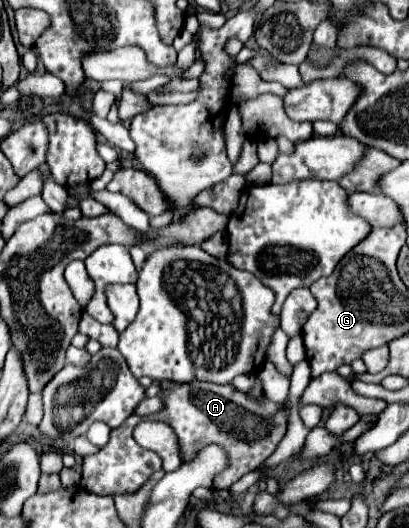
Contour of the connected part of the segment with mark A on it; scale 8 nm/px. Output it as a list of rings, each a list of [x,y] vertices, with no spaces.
[[[161,382],[165,408],[157,414],[151,414],[151,420],[159,420],[169,424],[181,444],[183,460],[191,460],[203,446],[215,442],[227,450],[229,468],[215,476],[215,488],[229,488],[243,474],[259,468],[277,448],[279,440],[287,430],[287,410],[283,404],[273,404],[263,398],[263,402],[255,402],[245,392],[235,390],[231,384],[219,386],[211,382]]]

